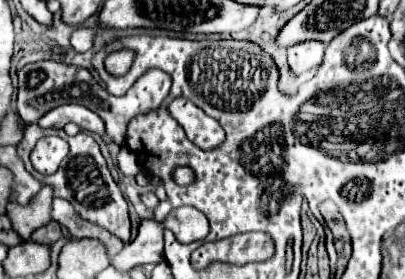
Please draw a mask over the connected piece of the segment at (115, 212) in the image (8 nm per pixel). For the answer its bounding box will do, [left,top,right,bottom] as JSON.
[18,125,130,241]

